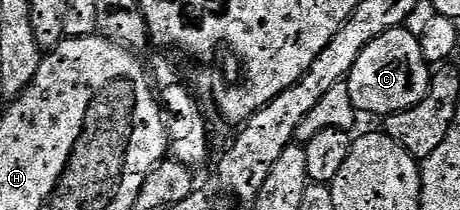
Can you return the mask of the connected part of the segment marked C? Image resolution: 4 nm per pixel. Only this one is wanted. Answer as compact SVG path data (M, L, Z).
M403 26L388 30L380 34L380 38L372 38L372 42L360 50L356 66L352 66L344 81L348 86L348 94L352 94L352 106L359 113L371 112L378 118L385 118L414 108L427 94L432 68L426 63L424 50L420 50L417 35L408 29Z

